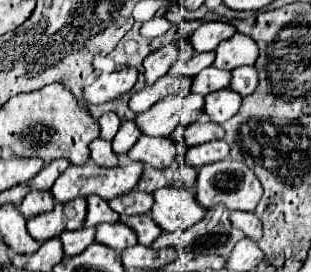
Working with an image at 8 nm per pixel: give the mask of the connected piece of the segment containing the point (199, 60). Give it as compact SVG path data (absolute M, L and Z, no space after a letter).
M197 52L193 58L189 58L187 62L181 62L181 60L177 60L173 66L171 66L171 70L169 70L169 74L175 74L175 76L197 76L207 64L213 64L213 60L215 60L215 52Z

